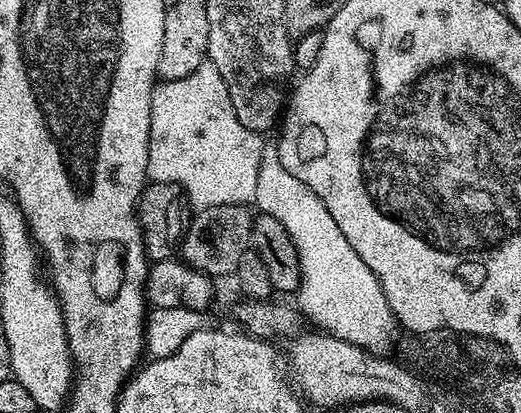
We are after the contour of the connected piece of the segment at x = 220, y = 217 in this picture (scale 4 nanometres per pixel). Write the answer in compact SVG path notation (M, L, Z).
M244 204L208 206L195 211L182 237L180 256L185 263L211 278L237 273L240 258L251 247L250 231L255 217Z

